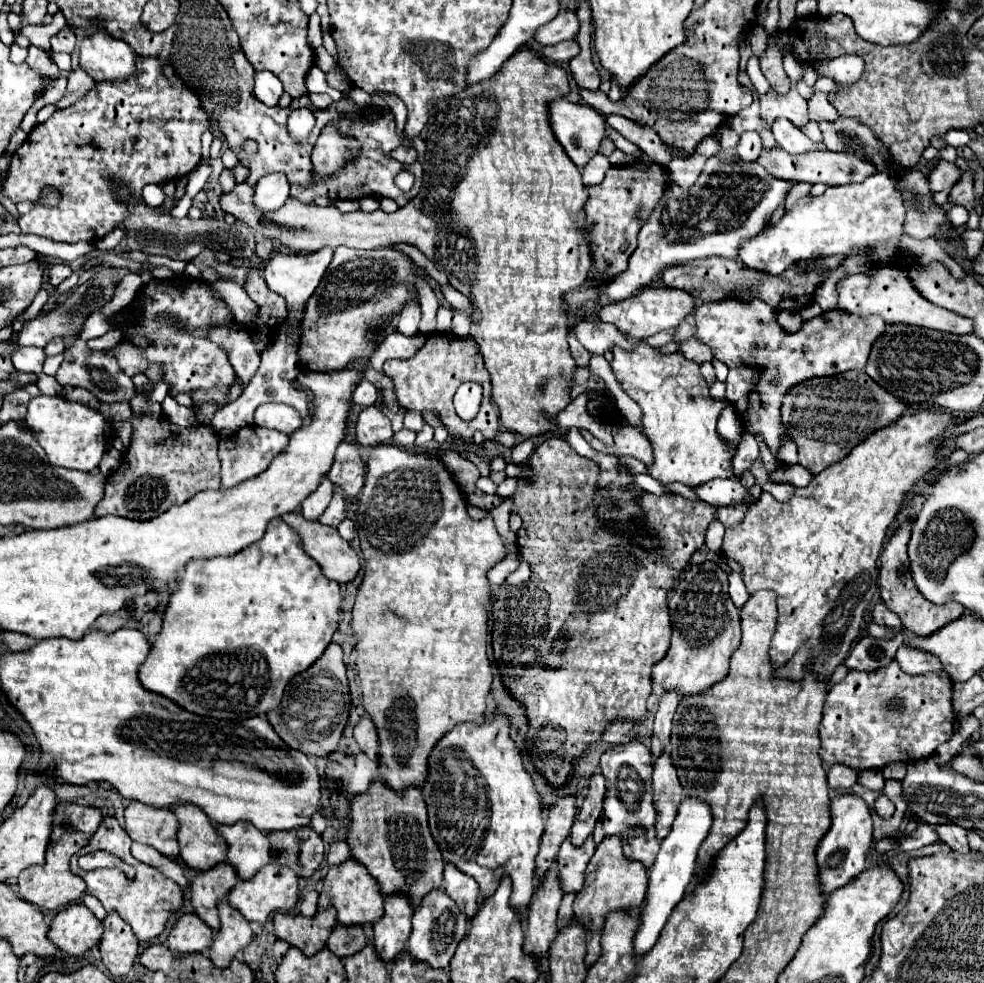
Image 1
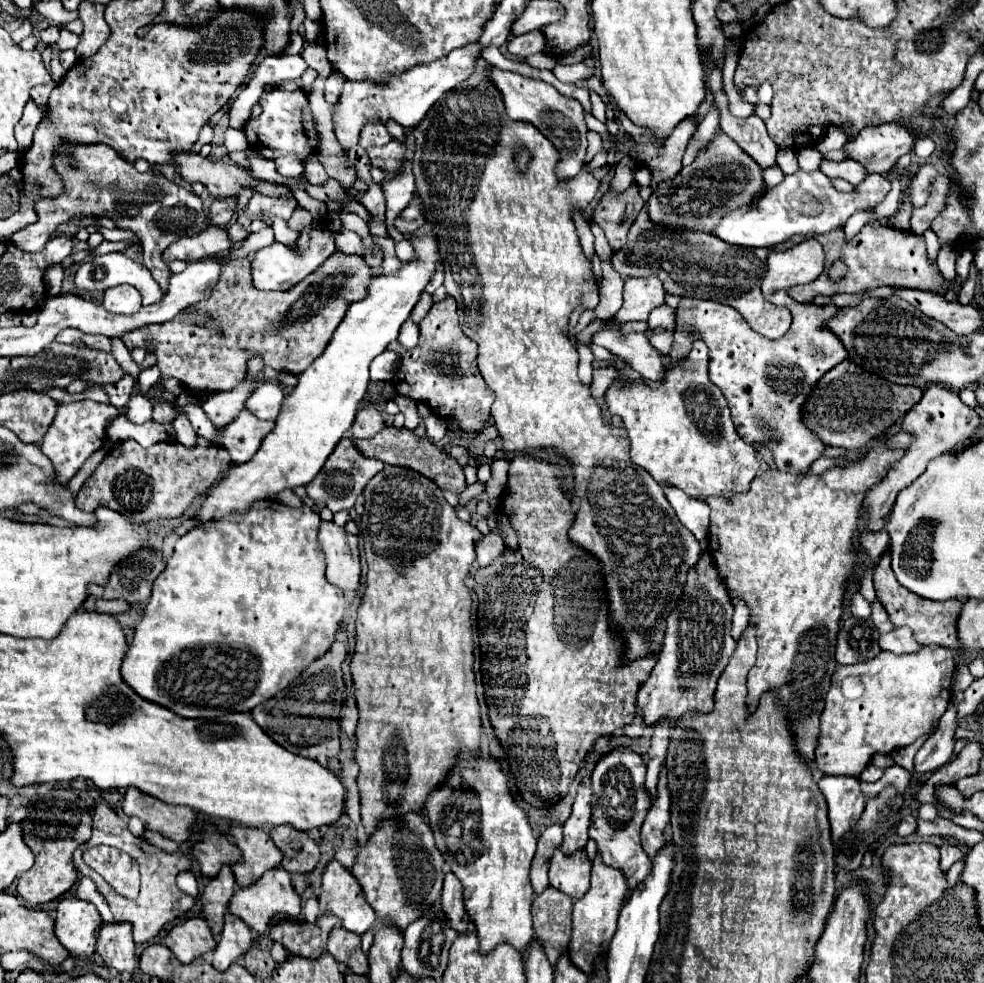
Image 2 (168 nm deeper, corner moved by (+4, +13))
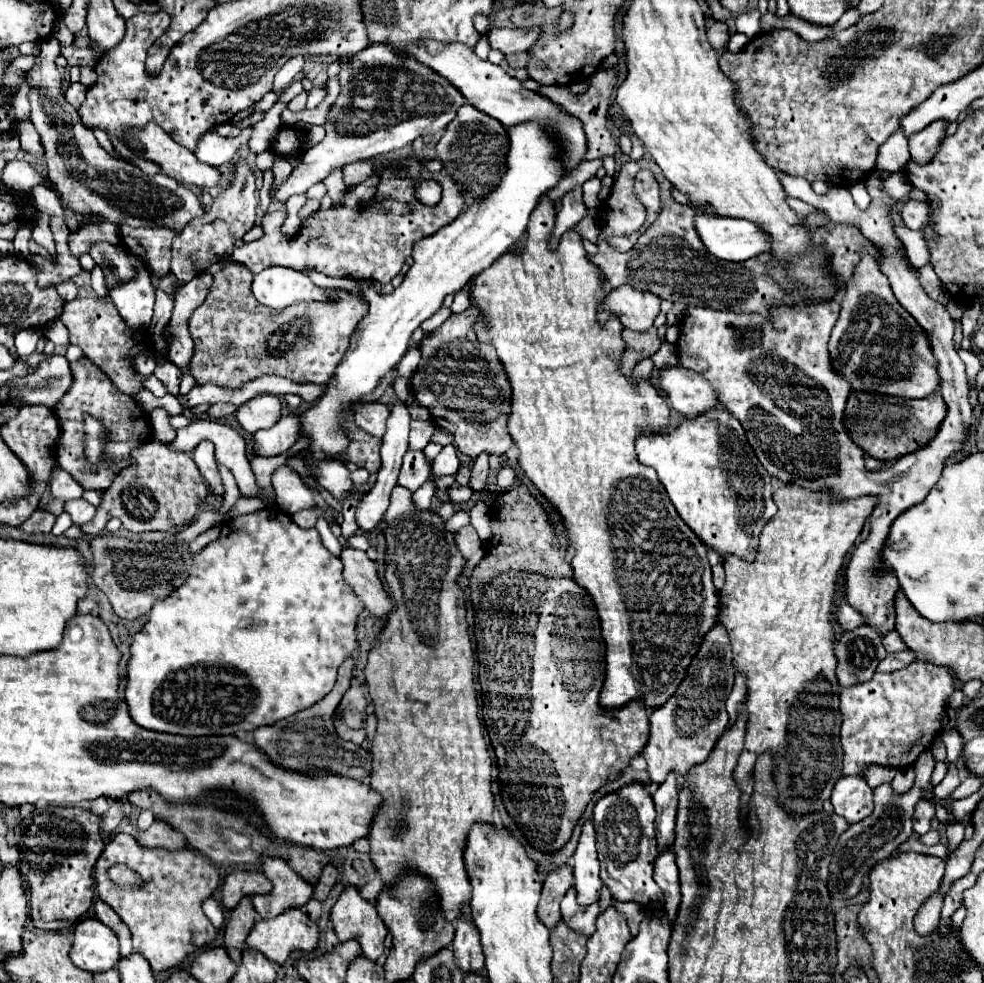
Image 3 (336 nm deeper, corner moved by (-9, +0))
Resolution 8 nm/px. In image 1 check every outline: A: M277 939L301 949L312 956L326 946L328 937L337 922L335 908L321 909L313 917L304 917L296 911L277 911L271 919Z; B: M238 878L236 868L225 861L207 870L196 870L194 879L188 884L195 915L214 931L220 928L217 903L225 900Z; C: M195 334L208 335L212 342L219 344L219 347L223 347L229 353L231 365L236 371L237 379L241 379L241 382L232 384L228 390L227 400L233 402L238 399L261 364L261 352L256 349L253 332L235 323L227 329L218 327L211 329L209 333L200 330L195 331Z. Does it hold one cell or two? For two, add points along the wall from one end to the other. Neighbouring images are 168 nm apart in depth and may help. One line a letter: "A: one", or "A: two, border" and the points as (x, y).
A: one
B: one
C: one

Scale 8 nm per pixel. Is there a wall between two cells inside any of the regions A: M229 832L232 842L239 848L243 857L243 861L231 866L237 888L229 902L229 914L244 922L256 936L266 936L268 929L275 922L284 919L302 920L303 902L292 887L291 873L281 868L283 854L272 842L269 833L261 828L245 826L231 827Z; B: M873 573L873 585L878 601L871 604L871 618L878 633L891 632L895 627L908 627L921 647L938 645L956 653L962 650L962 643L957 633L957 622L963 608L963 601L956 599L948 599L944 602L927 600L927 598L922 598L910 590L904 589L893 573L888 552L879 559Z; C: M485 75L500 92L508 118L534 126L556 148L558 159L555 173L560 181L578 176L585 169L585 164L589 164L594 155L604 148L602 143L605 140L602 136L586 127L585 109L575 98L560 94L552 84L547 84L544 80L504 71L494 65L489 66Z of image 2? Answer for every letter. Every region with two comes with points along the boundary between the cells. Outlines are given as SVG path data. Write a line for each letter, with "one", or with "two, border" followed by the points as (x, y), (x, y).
A: two, border (280, 867), (268, 870), (254, 884), (237, 887)
B: two, border (878, 600), (886, 613), (895, 626)
C: two, border (588, 130), (586, 133), (585, 156), (583, 158), (584, 165)

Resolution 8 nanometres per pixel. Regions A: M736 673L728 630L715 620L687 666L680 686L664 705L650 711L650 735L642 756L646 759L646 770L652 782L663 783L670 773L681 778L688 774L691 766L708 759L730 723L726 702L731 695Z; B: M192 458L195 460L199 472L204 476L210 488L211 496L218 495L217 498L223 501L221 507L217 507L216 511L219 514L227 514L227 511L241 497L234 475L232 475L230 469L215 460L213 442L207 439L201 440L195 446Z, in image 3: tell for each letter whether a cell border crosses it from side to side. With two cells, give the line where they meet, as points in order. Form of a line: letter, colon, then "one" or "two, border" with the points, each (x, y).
A: one
B: two, border (217, 462), (216, 468), (223, 487), (223, 493), (219, 497)

